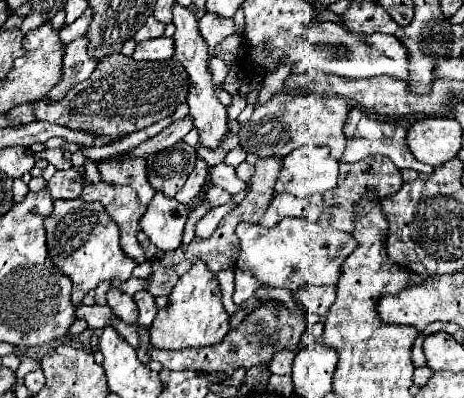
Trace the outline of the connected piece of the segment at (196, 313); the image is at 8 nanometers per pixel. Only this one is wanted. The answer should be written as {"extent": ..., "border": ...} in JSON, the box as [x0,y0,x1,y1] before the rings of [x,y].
{"extent":[150,261,230,349],"border":[[[198,261],[172,289],[168,295],[168,305],[158,311],[154,323],[150,325],[150,343],[154,349],[188,349],[188,347],[204,347],[216,345],[230,331],[230,315],[222,305],[220,287],[214,279],[214,273]]]}

